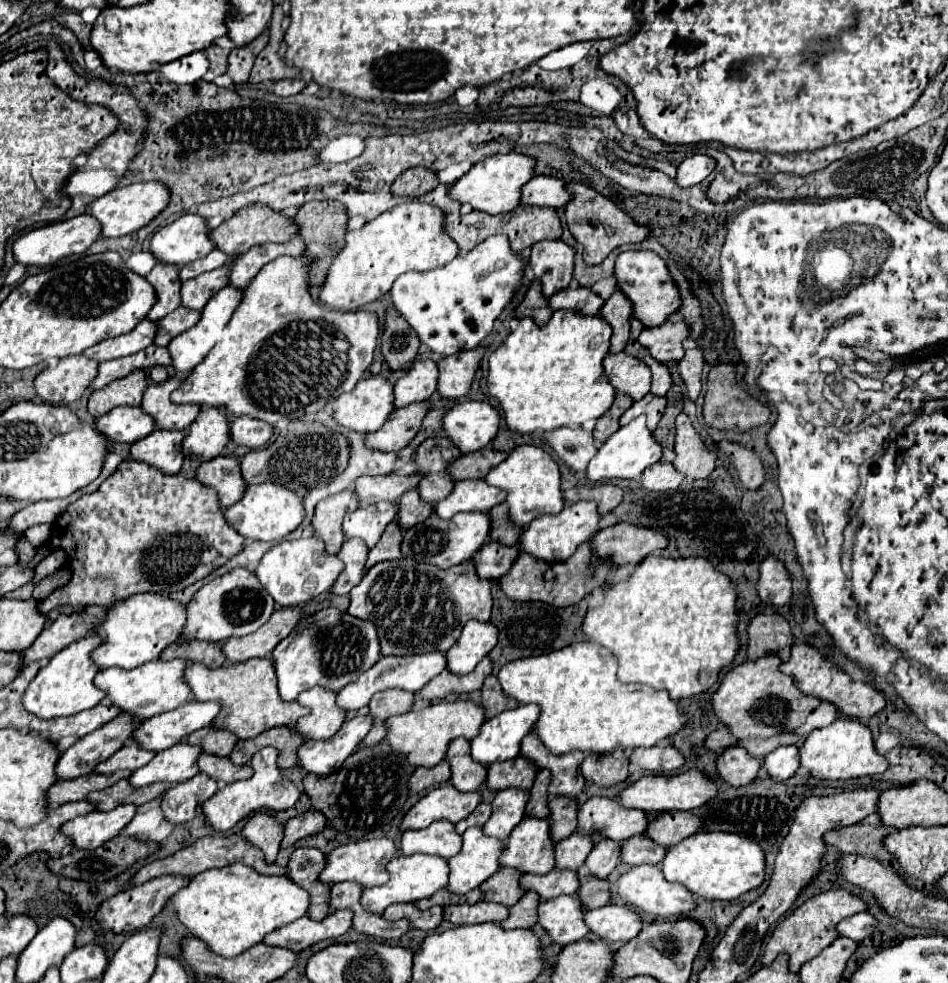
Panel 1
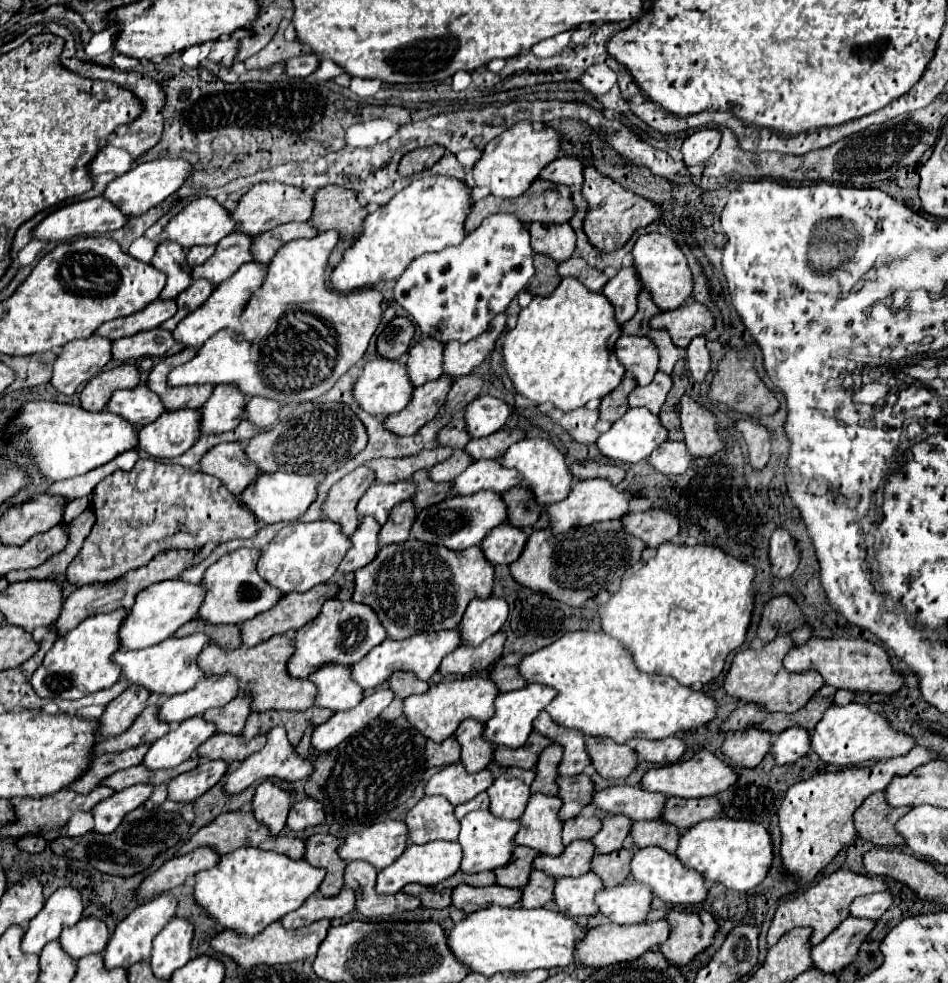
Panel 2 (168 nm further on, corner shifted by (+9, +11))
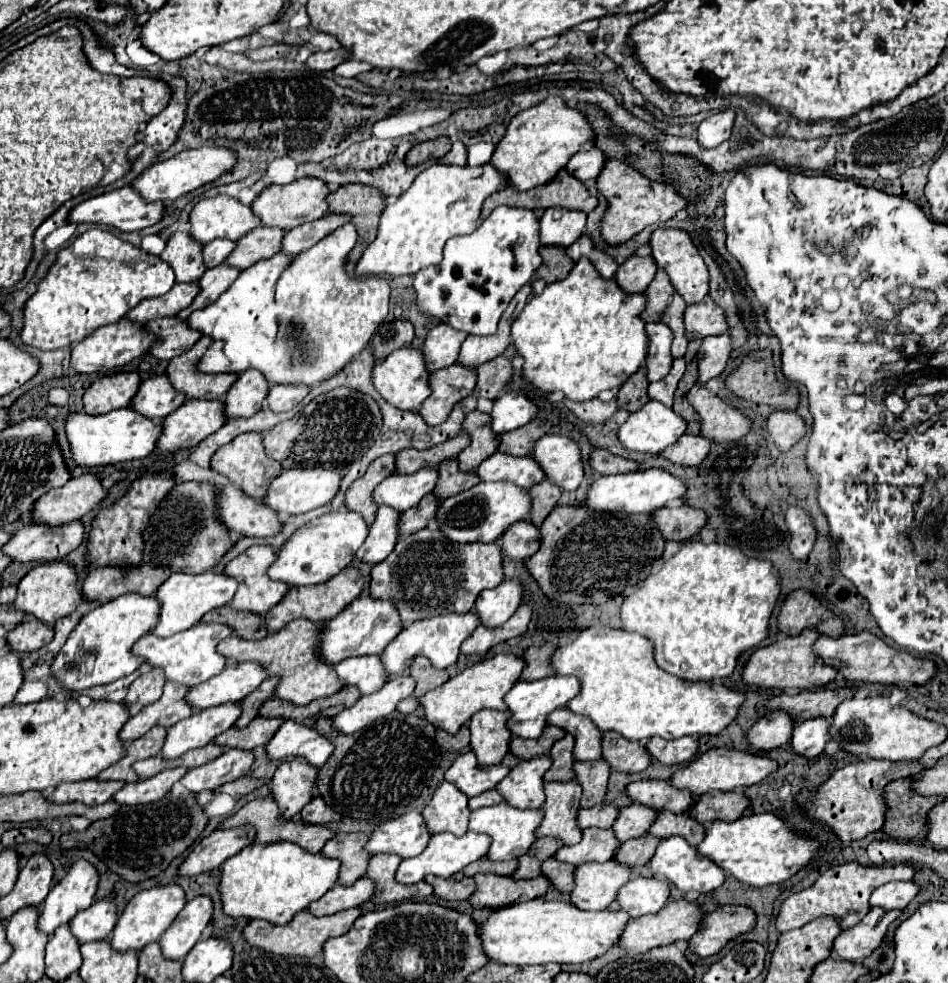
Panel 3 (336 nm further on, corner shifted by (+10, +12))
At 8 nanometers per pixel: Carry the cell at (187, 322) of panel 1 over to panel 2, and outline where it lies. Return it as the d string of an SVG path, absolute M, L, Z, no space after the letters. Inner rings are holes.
M193 281L185 291L181 291L177 297L175 297L175 303L177 303L177 311L171 319L163 321L159 327L161 329L167 329L167 331L173 331L175 325L185 317L189 315L191 311L195 311L197 307L201 307L203 301L207 301L207 297L211 295L213 291L213 283L207 283L207 281Z

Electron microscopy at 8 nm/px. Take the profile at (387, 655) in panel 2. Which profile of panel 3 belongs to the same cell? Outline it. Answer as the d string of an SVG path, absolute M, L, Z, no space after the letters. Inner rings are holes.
M470 610L466 614L440 614L434 618L412 622L380 654L382 664L386 666L386 672L390 676L404 674L404 668L408 668L416 656L426 656L434 668L448 668L448 666L456 664L462 642L476 630L478 624L480 624L480 618L474 610Z

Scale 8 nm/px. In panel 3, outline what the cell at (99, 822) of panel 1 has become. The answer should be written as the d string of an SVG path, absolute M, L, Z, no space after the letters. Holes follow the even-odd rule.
M178 766L178 768L168 768L162 770L160 774L134 782L134 784L126 784L122 790L118 790L114 794L114 800L118 804L150 804L160 800L164 794L170 792L172 784L178 782L184 774L188 772L188 768Z

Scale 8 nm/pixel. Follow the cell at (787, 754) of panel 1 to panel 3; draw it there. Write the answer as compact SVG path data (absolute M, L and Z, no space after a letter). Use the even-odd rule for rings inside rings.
M814 718L798 724L792 734L792 748L800 756L814 758L824 752L826 742L830 740L830 720L828 718Z

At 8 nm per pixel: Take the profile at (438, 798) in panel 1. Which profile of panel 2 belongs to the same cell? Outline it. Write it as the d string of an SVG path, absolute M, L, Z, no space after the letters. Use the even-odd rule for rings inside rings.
M453 763L437 771L429 779L425 795L443 795L451 805L461 805L471 801L477 793L487 791L491 783L493 777L489 771L479 771L469 775L467 771L463 771L461 763Z

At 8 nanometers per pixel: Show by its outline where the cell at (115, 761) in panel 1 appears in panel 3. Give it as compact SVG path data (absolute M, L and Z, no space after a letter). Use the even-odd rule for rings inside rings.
M166 682L162 698L144 706L138 714L134 714L122 728L120 738L128 744L144 736L152 726L170 728L176 722L192 716L194 708L186 702L188 692L190 692L190 686L182 686L178 682Z

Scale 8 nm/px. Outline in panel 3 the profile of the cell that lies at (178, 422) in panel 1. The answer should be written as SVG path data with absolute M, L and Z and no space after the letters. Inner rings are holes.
M202 336L194 348L178 358L172 358L166 368L174 388L184 392L188 398L220 398L238 378L238 374L206 374L198 370L198 360L204 356L210 344L212 338Z

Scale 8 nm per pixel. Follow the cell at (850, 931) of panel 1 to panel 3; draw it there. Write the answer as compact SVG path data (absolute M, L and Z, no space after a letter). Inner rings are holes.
M902 880L902 882L890 882L874 890L870 896L872 906L882 906L886 910L902 910L906 908L920 892L920 886L914 880Z

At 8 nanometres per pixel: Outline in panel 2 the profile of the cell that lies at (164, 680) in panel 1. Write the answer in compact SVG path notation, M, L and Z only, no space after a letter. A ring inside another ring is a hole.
M195 633L195 635L183 637L183 639L171 637L159 645L151 645L151 647L139 649L139 651L119 649L113 653L111 659L113 659L113 663L117 663L121 667L121 677L127 679L127 683L145 687L149 693L169 697L175 693L185 693L187 689L195 687L195 683L205 675L197 667L197 655L205 647L205 643L209 643L209 639L203 633Z

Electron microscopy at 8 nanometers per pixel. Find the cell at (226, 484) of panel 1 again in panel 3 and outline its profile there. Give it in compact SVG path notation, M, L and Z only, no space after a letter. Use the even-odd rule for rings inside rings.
M246 432L246 434L240 434L238 438L234 438L232 442L228 442L226 446L222 446L214 454L214 458L212 458L212 470L216 470L218 474L226 476L230 482L240 484L242 490L248 496L252 496L256 500L262 500L264 494L266 494L266 488L268 488L270 480L276 478L278 472L282 472L282 464L266 456L264 446L262 446L262 436L258 432Z

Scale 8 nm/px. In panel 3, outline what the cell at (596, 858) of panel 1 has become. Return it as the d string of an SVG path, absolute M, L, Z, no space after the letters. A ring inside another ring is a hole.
M634 802L620 810L618 820L614 822L612 830L614 830L616 838L620 838L620 842L626 842L630 838L638 838L638 836L646 834L648 828L654 824L656 816L658 816L658 812L654 808Z

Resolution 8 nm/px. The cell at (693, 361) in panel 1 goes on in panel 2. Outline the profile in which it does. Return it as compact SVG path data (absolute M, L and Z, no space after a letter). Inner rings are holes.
M695 337L691 339L691 343L687 345L687 371L691 373L693 381L701 383L705 379L705 373L711 369L709 363L709 351L705 347L705 339L703 337Z

